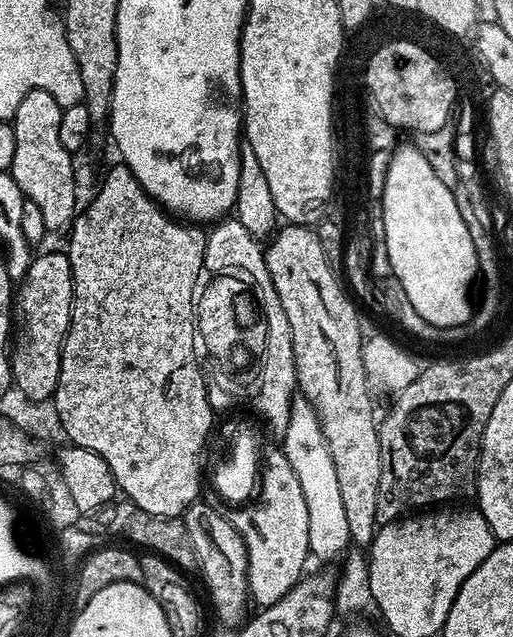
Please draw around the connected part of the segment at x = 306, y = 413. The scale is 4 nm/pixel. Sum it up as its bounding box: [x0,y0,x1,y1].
[282,396,350,558]

